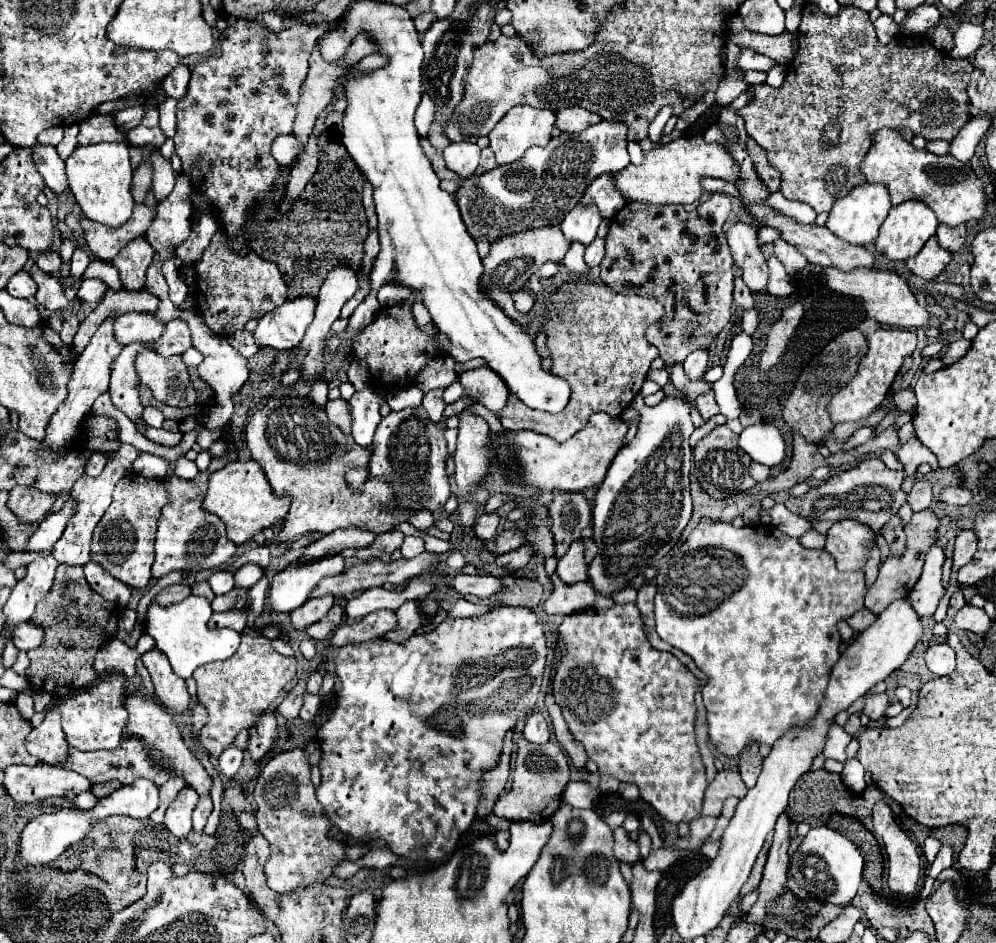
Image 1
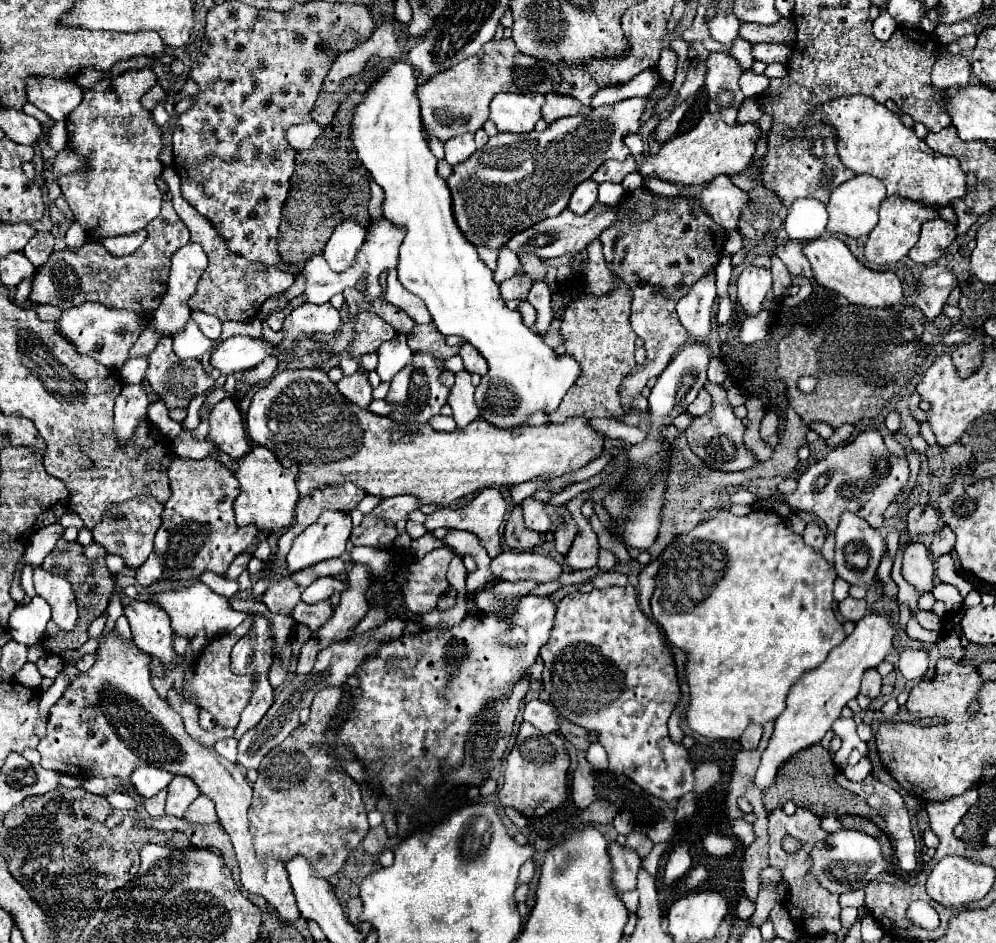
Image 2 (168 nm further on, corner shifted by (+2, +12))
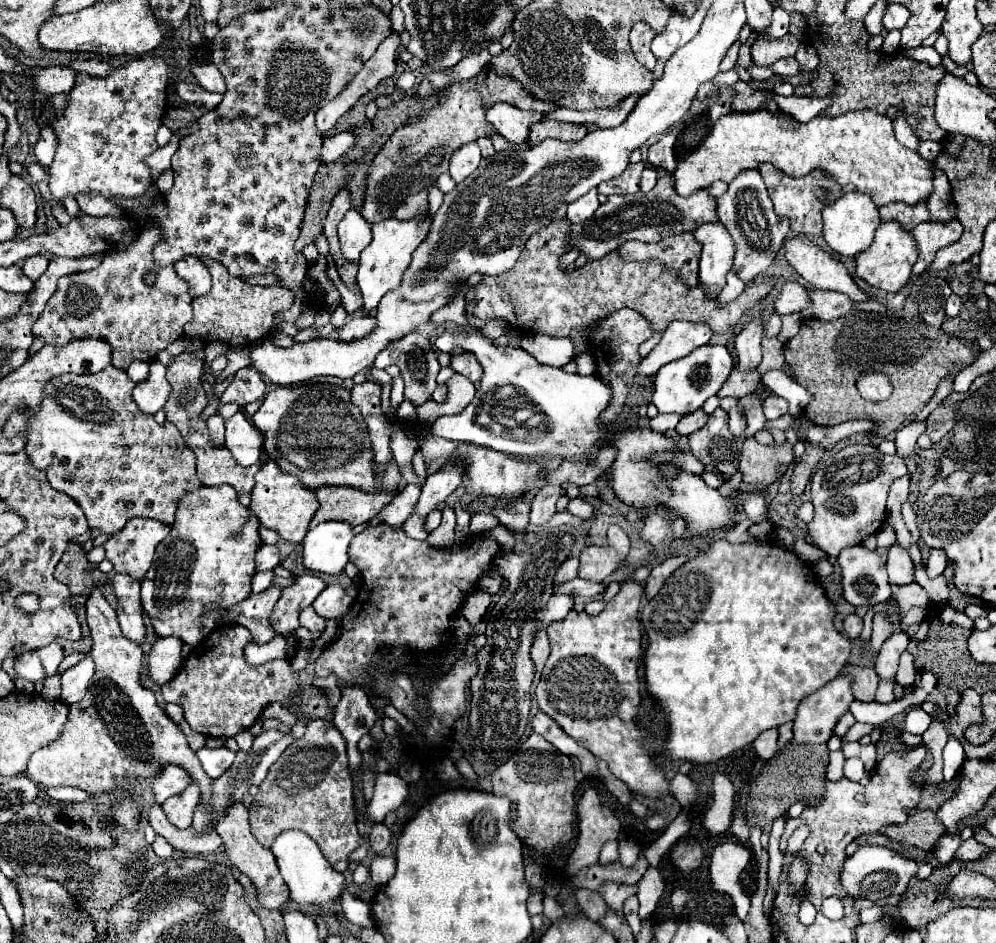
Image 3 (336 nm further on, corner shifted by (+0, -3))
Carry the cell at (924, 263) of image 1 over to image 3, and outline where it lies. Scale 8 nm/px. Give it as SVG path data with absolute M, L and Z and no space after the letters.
M957 219L953 223L921 223L911 229L911 235L917 243L919 257L917 263L913 265L913 275L921 275L929 263L935 259L935 253L951 243L955 243L963 233L963 227Z

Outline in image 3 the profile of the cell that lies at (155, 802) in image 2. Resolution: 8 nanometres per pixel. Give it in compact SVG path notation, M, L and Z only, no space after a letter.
M157 837L157 841L153 843L153 851L155 851L161 859L169 859L169 857L175 853L175 849L173 849L163 837Z

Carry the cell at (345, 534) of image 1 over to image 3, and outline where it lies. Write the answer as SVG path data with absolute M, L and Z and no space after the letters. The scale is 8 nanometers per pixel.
M445 463L435 475L427 477L419 503L415 507L415 513L423 515L423 517L429 515L435 509L435 505L439 501L445 501L459 485L461 485L459 467L451 467L451 463Z

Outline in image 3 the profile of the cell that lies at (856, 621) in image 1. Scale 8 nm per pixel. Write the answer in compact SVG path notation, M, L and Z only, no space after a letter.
M855 613L849 615L849 617L845 617L845 621L843 621L843 631L847 633L849 639L859 639L861 629L863 629L863 621L861 621Z

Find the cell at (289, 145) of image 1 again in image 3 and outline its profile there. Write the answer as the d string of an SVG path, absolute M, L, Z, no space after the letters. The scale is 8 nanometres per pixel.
M343 131L339 135L333 135L333 137L327 137L323 139L323 151L321 151L321 161L323 163L331 163L335 159L339 159L341 155L345 155L353 145L355 133L353 131Z

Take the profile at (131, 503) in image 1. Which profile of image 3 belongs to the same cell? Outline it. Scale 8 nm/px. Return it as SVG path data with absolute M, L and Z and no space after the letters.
M135 517L109 541L103 543L115 571L143 579L151 567L155 547L169 535L171 527L147 517Z

